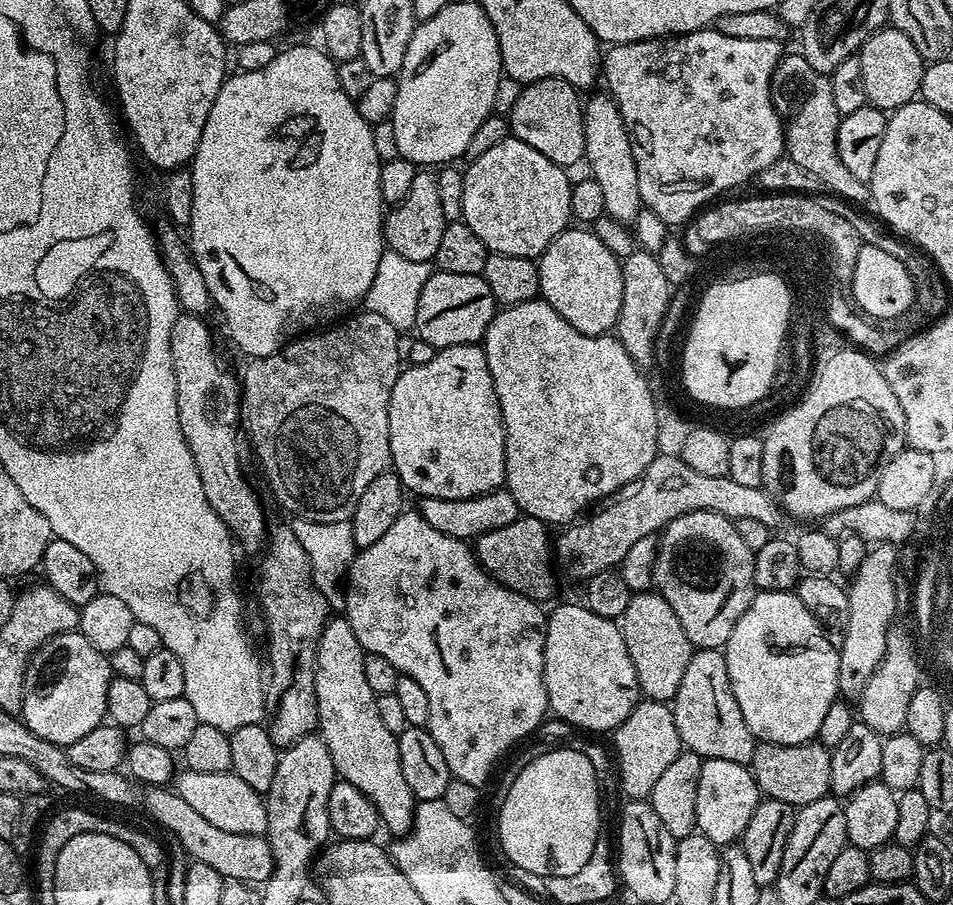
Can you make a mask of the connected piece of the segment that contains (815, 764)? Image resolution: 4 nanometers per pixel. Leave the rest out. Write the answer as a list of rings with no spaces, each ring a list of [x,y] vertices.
[[[819,742],[806,744],[757,743],[750,769],[761,793],[771,800],[801,808],[827,797],[832,753]]]

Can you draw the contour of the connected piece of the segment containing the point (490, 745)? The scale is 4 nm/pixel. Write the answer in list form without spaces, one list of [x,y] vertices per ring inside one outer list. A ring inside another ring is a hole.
[[[405,510],[374,542],[374,546],[366,546],[359,549],[352,565],[348,567],[346,577],[346,591],[342,605],[343,615],[350,622],[350,630],[354,630],[354,638],[364,647],[365,653],[369,656],[386,658],[390,666],[394,666],[401,676],[414,678],[418,686],[426,693],[426,699],[430,702],[430,718],[428,719],[428,732],[438,742],[438,748],[446,757],[446,764],[450,766],[453,777],[462,779],[463,782],[470,782],[477,786],[484,786],[496,759],[507,750],[511,744],[519,742],[523,736],[528,736],[544,720],[544,715],[549,715],[548,695],[546,694],[546,682],[544,681],[544,635],[548,629],[546,623],[546,612],[537,601],[523,596],[521,592],[510,590],[505,584],[500,584],[487,572],[480,563],[476,561],[475,551],[465,541],[458,538],[450,538],[442,534],[442,530],[434,530],[426,518],[420,516],[419,511]]]

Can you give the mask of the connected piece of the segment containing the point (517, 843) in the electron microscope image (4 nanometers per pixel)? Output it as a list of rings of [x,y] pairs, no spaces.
[[[552,748],[536,756],[516,777],[500,804],[500,818],[496,828],[504,834],[500,846],[504,856],[512,860],[513,869],[521,868],[535,876],[569,876],[578,874],[590,854],[596,849],[600,832],[600,784],[596,781],[596,768],[584,752],[576,748]]]

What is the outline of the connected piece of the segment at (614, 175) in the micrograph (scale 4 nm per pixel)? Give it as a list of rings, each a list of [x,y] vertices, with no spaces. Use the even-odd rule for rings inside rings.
[[[611,95],[592,96],[583,101],[584,109],[584,160],[590,171],[591,179],[602,186],[606,206],[604,215],[631,226],[638,218],[642,207],[638,190],[638,166],[634,162],[634,150],[630,150],[630,138],[622,122],[622,114]]]

